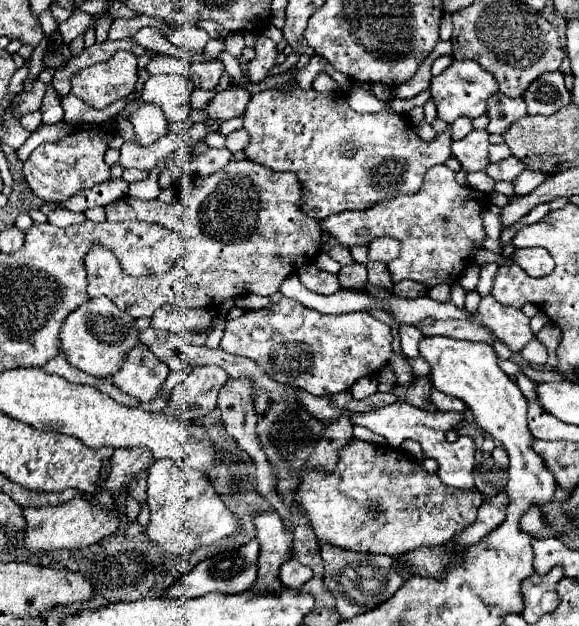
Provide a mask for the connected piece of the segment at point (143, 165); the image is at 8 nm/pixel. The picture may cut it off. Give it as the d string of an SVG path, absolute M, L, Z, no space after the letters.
M166 134L164 138L156 140L156 144L142 146L142 148L140 148L140 144L124 142L118 162L124 170L128 170L128 168L152 170L158 164L158 160L166 158L168 154L172 154L182 144L184 144L184 140L180 140L176 134Z

